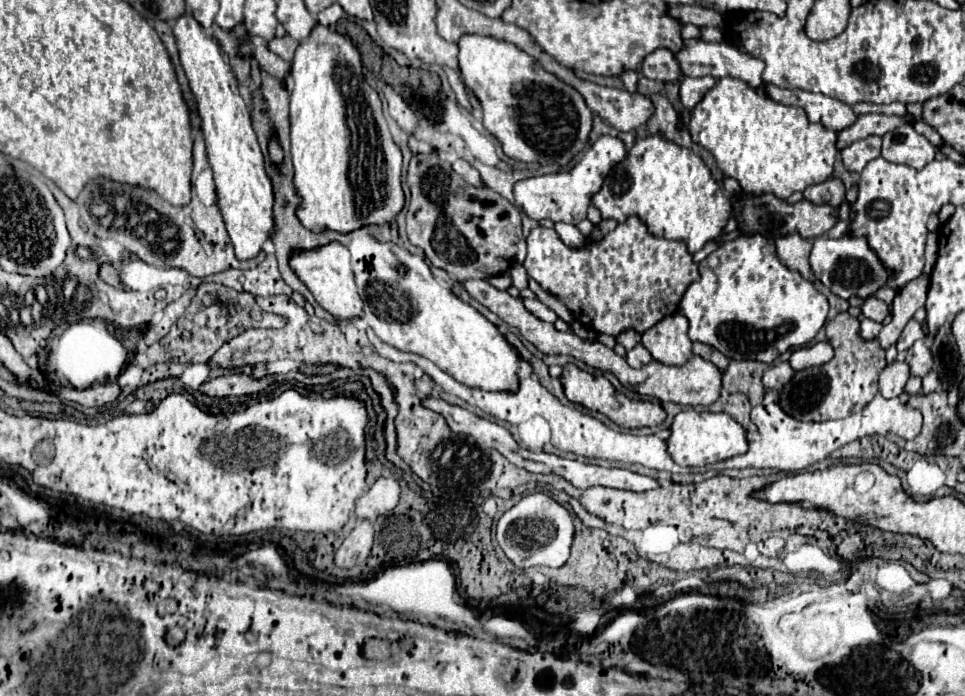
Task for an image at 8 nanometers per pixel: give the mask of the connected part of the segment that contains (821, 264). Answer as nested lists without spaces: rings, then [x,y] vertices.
[[[842,236],[840,240],[830,238],[816,238],[812,252],[810,252],[810,266],[816,276],[826,288],[832,290],[832,294],[848,300],[852,296],[868,298],[874,296],[890,278],[894,278],[894,272],[884,266],[884,262],[878,258],[878,254],[870,248],[866,236]]]

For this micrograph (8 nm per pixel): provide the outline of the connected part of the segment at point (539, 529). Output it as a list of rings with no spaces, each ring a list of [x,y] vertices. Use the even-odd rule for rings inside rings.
[[[542,492],[528,494],[514,508],[504,512],[504,516],[498,520],[496,540],[516,568],[530,566],[560,568],[570,558],[570,546],[574,542],[572,514]]]

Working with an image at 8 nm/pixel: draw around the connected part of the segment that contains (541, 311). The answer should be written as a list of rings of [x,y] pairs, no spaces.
[[[524,298],[522,302],[524,302],[524,306],[526,306],[526,308],[536,316],[536,318],[540,318],[540,320],[544,320],[544,322],[552,322],[552,324],[558,320],[556,312],[550,310],[546,304],[542,304],[538,298],[534,298],[534,300]]]

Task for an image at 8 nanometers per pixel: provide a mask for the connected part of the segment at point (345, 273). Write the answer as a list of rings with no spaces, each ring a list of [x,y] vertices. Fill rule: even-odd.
[[[328,242],[324,246],[312,248],[312,250],[298,250],[290,256],[288,264],[294,270],[294,274],[306,284],[306,288],[312,292],[314,300],[326,312],[330,312],[338,320],[350,320],[350,318],[362,314],[362,300],[356,292],[350,256],[348,256],[346,246],[342,246],[340,242]]]

